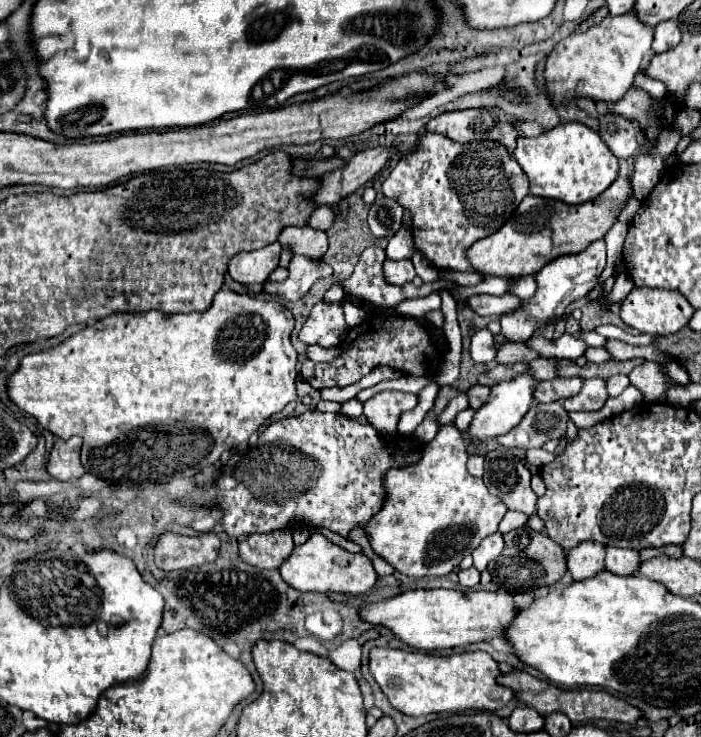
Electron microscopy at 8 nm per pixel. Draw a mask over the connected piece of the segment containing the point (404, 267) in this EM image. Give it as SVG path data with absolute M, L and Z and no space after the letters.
M387 258L383 264L385 280L393 286L405 286L415 278L415 268L411 260L391 260Z

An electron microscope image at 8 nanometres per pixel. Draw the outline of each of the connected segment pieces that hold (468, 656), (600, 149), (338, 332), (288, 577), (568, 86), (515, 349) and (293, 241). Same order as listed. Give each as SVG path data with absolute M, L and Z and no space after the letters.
M373 648L369 670L387 694L391 706L407 716L427 716L441 712L493 712L515 700L515 692L497 682L501 670L487 652L463 652L453 656L431 656L423 652Z
M581 122L559 124L531 138L517 138L513 156L529 178L531 194L563 200L567 204L583 204L597 198L619 174L619 162L603 144L599 132Z
M321 300L311 308L311 314L299 332L299 338L305 344L331 348L345 338L347 330L349 326L345 322L341 304L331 304Z
M311 534L301 546L295 546L289 560L279 568L283 580L301 592L341 592L341 594L365 594L375 582L377 574L371 560L361 554L351 554L341 546L335 546L323 534Z
M631 10L621 16L607 16L601 24L591 26L587 32L573 32L561 40L547 58L545 78L547 90L555 104L575 100L579 96L593 98L595 102L617 102L633 84L637 70L643 66L643 58L651 54L653 28L637 18Z
M507 342L499 348L497 352L497 360L501 364L517 364L517 362L531 362L539 358L539 354L531 348L527 348L527 344L517 344L517 342Z
M285 228L279 236L283 248L291 250L293 256L307 256L311 260L321 260L327 252L327 236L323 230L315 228Z

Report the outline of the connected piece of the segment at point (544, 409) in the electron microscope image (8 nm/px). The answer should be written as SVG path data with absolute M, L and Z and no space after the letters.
M559 402L531 406L527 416L511 432L497 438L507 448L541 448L543 442L559 438L567 426L567 410Z

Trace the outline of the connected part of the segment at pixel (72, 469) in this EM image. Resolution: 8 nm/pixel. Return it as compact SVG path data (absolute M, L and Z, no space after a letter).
M79 436L71 440L57 440L53 450L49 452L47 470L57 480L71 480L85 474L85 468L81 466L81 444L83 440Z

